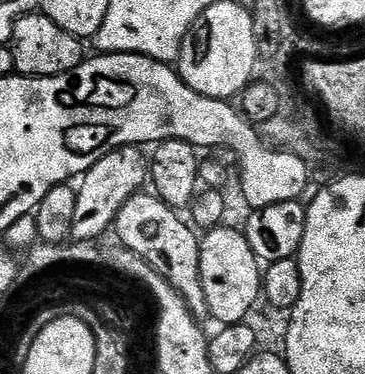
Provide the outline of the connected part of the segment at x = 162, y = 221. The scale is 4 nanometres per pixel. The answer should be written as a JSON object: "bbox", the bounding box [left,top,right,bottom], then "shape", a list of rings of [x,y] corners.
{"bbox":[115,193,209,317],"shape":[[[138,193],[130,197],[127,205],[119,209],[119,217],[115,224],[116,242],[120,246],[131,249],[143,261],[155,269],[155,273],[163,276],[176,289],[183,301],[198,317],[209,315],[207,297],[203,297],[203,281],[201,280],[201,240],[198,232],[186,220],[180,219],[178,212],[168,207],[156,193]]]}

